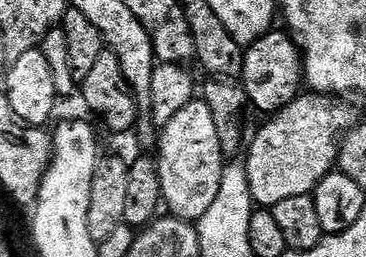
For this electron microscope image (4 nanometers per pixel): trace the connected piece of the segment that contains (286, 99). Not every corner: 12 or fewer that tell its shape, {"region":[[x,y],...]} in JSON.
{"region":[[268,30],[243,51],[252,107],[285,108],[305,86],[290,33]]}

